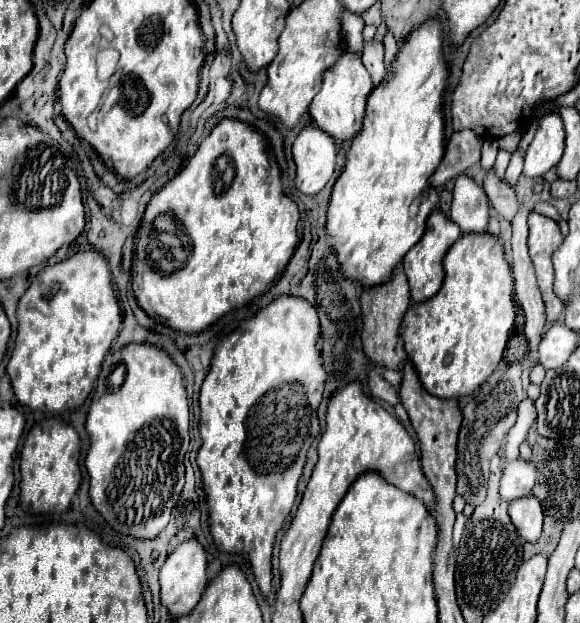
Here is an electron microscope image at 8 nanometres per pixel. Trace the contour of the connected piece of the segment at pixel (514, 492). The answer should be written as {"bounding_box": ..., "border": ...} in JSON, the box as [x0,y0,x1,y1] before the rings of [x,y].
{"bounding_box":[500,459,536,501],"border":[[[514,459],[504,467],[504,475],[500,481],[500,497],[504,501],[514,501],[530,495],[536,483],[536,465],[532,461]]]}

